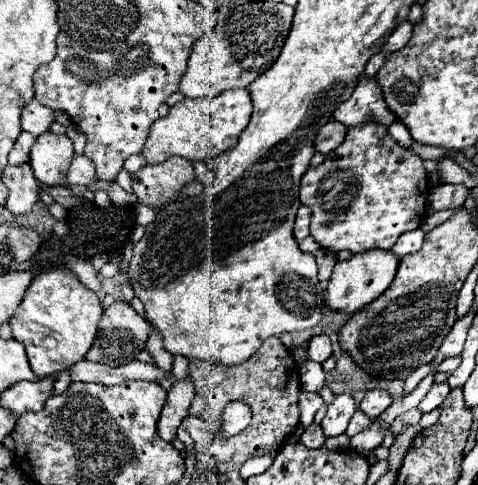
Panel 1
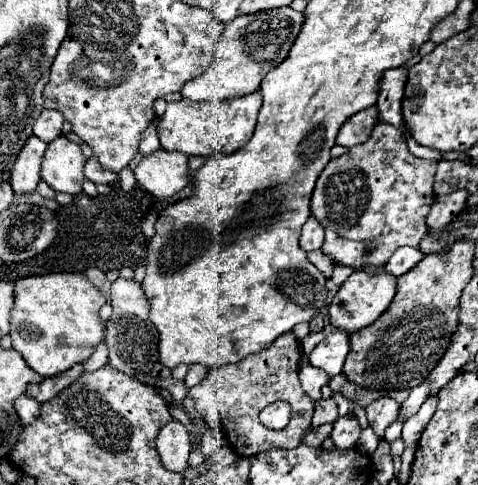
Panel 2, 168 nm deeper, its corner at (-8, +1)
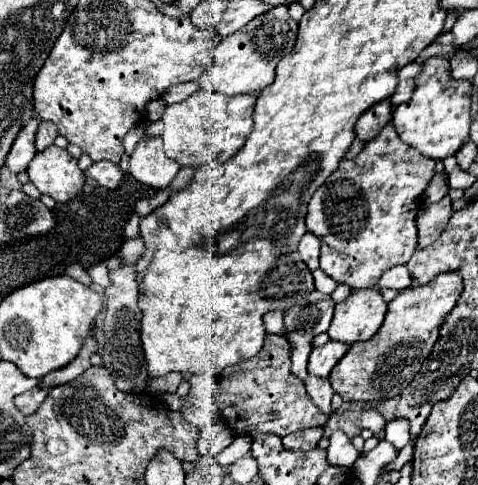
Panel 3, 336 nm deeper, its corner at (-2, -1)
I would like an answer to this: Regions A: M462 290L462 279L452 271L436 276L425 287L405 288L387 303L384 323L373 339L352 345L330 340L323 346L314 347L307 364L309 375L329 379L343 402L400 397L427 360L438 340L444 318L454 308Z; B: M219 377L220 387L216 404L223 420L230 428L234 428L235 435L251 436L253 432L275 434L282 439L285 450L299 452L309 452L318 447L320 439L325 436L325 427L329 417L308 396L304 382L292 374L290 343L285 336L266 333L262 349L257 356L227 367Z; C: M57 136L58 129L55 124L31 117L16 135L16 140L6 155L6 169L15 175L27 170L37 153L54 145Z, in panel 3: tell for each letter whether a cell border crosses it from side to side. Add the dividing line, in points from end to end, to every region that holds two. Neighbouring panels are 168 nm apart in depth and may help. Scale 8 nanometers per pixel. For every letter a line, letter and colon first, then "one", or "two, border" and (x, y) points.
A: two, border (350, 345), (343, 356), (331, 368), (328, 375), (329, 378)
B: two, border (324, 427), (307, 427), (294, 431), (283, 439)
C: two, border (40, 120), (34, 137), (34, 147), (37, 152)

